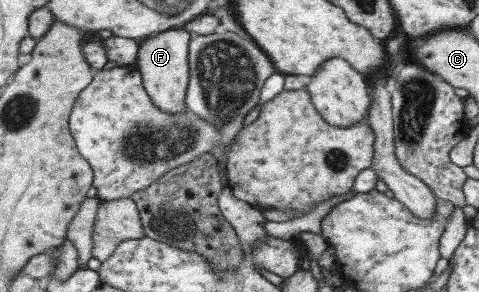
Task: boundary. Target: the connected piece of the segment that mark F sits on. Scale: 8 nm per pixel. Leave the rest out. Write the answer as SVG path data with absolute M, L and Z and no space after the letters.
M177 27L148 36L137 50L135 64L141 75L141 84L150 100L160 110L176 115L185 110L185 90L189 82L187 46L190 34Z

